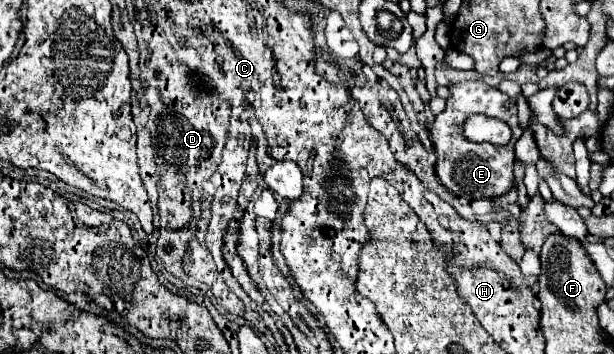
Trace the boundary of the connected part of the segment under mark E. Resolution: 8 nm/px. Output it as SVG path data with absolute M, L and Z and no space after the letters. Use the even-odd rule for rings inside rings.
M466 81L458 85L450 85L452 97L446 103L446 109L436 115L436 121L430 129L432 143L438 153L436 161L436 175L440 183L452 191L456 197L468 197L468 199L482 199L482 197L502 197L510 191L514 175L512 175L512 165L514 165L514 143L522 135L522 129L518 125L518 115L516 115L516 101L508 97L506 93L498 91L496 87L490 87L484 81ZM472 113L484 113L490 117L498 117L504 123L510 125L512 129L512 139L508 145L490 145L490 143L472 143L464 137L462 127L466 117Z

